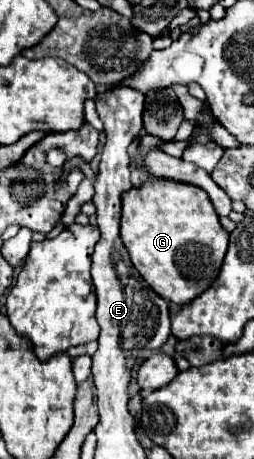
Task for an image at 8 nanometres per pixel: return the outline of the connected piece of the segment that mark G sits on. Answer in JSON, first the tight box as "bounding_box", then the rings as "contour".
{"bounding_box":[121,176,229,304],"contour":[[[145,176],[139,186],[123,194],[121,240],[143,280],[161,298],[185,304],[215,282],[227,252],[229,232],[219,224],[219,216],[201,188]]]}

